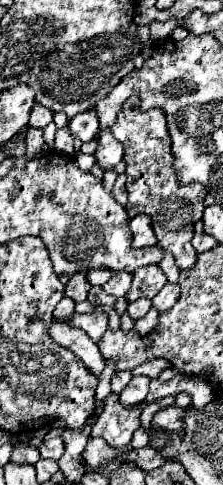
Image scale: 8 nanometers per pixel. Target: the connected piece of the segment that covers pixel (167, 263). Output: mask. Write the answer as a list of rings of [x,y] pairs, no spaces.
[[[160,247],[160,251],[162,251],[162,261],[158,263],[158,267],[164,271],[164,275],[168,277],[168,281],[172,281],[172,283],[178,283],[178,267],[176,267],[176,263],[174,263],[174,259],[172,259],[172,253],[168,253],[168,249],[164,249],[164,247]]]

